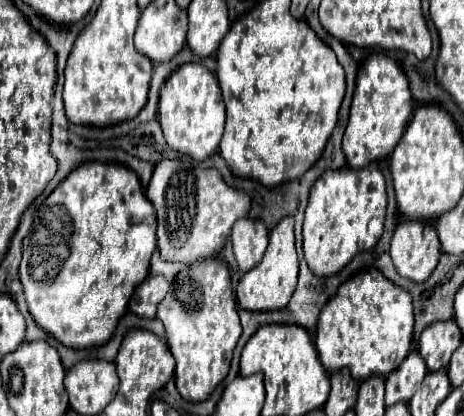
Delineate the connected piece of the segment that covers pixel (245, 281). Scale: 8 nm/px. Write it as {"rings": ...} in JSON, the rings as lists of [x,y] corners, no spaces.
{"rings":[[[293,217],[281,219],[281,223],[269,233],[269,247],[263,255],[263,261],[247,271],[237,285],[237,303],[247,311],[277,311],[283,309],[297,285],[297,253],[295,253],[295,235],[293,235]]]}

